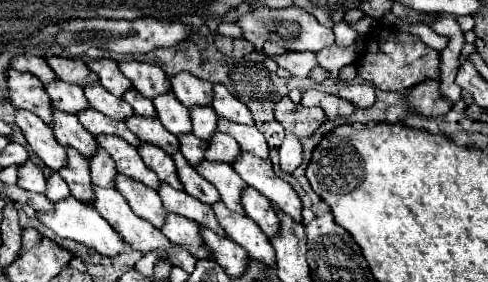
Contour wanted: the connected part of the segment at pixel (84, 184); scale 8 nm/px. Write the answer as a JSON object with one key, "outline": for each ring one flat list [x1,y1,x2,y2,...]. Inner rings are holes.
{"outline":[[67,149,67,161,69,165,59,171,59,175,65,179,65,183,71,189,71,195,75,199,83,199,85,203,93,203,93,191,91,191,91,175,89,175,89,161,79,155,75,149]]}

